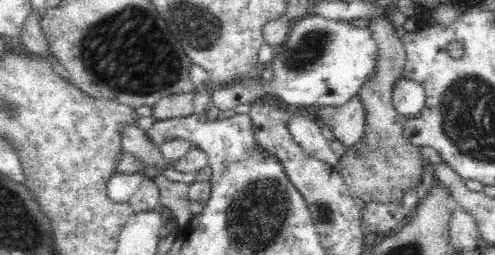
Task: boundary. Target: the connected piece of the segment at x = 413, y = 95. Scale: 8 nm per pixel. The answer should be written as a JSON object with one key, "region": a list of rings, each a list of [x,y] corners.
{"region":[[[402,76],[394,87],[392,100],[400,115],[405,119],[414,119],[424,107],[426,93],[418,83],[408,81]]]}

